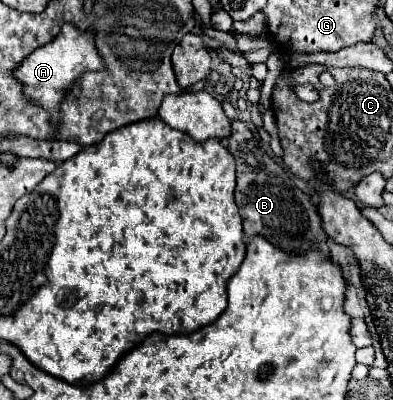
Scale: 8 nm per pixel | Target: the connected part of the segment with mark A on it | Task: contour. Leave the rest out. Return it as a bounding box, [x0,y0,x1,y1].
[16,24,104,118]

